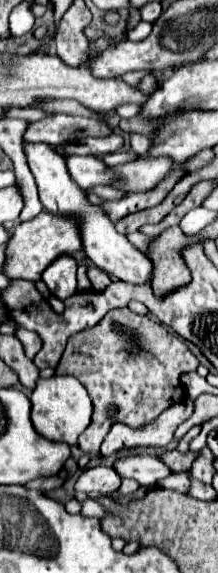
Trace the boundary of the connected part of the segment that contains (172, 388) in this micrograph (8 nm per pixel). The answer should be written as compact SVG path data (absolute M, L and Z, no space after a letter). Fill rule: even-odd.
M115 308L105 314L99 326L71 336L55 374L75 376L87 388L95 406L91 424L77 440L79 450L99 454L99 446L115 422L139 428L155 420L163 408L169 408L183 398L185 392L179 376L197 370L197 366L197 358L179 336L167 332L163 324L139 316L129 308ZM109 406L115 408L113 414L109 414Z

